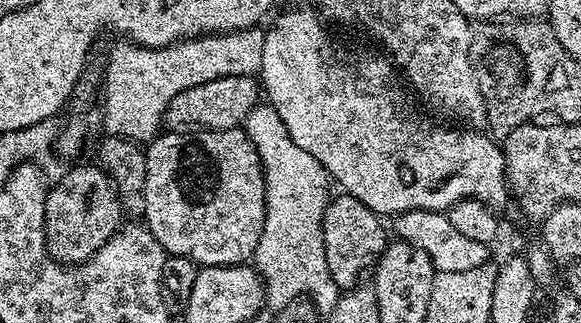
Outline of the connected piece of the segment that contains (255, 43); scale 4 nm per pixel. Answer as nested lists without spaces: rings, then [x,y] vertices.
[[[259,27],[244,28],[241,32],[218,32],[215,34],[205,34],[194,36],[191,40],[178,40],[175,44],[168,44],[165,48],[142,48],[139,44],[123,42],[108,56],[108,66],[104,72],[104,84],[102,80],[102,92],[104,88],[104,124],[115,135],[126,136],[130,140],[137,142],[151,142],[161,135],[164,111],[171,100],[180,92],[181,88],[198,86],[203,80],[213,80],[219,76],[247,76],[259,73],[262,66],[262,46],[264,45],[264,32]]]

